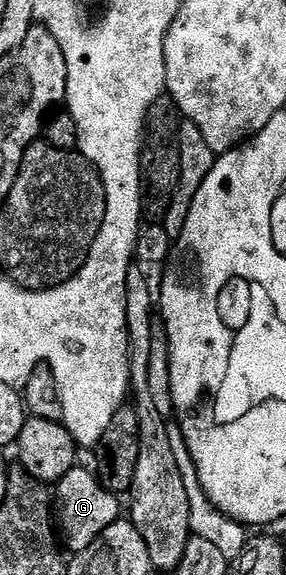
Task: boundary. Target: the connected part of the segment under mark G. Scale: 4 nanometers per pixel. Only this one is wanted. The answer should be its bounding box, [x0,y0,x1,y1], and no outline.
[54,466,121,554]

